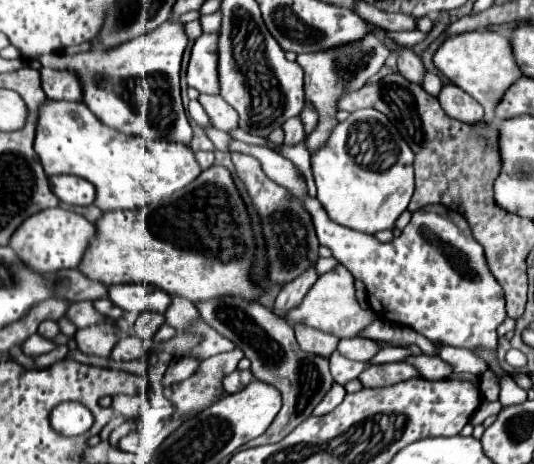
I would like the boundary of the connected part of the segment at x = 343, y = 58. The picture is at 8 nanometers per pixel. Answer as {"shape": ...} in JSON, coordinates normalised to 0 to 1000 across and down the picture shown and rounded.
{"shape":[[[685,75],[678,93],[655,93],[655,101],[622,101],[618,110],[588,110],[573,119],[558,119],[558,140],[569,149],[569,192],[573,192],[573,218],[581,218],[596,244],[596,265],[588,282],[573,295],[573,317],[581,330],[596,325],[614,308],[618,282],[633,269],[629,244],[633,244],[633,213],[648,205],[652,196],[678,192],[697,162],[704,162],[730,110],[700,84],[700,75]]]}

